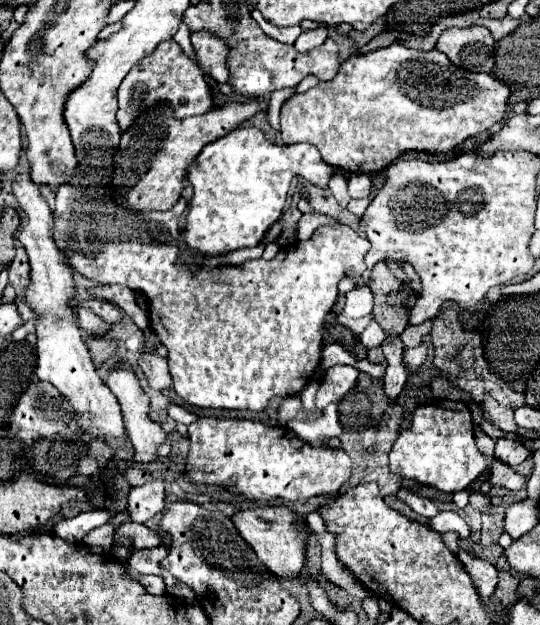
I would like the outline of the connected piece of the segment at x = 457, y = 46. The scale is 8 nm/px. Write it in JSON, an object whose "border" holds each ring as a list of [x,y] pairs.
{"border":[[[468,26],[468,28],[448,28],[440,34],[436,48],[444,52],[452,64],[470,70],[470,72],[490,72],[494,64],[494,38],[484,26]]]}

